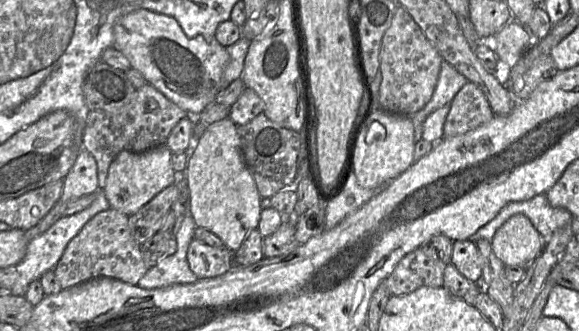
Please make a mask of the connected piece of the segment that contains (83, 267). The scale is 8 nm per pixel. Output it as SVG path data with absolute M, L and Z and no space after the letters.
M110 208L96 214L83 226L80 232L69 242L58 264L54 268L55 276L62 289L67 289L99 277L118 279L130 285L138 284L139 280L149 269L143 261L140 245L134 240L131 234L128 219L129 216Z

